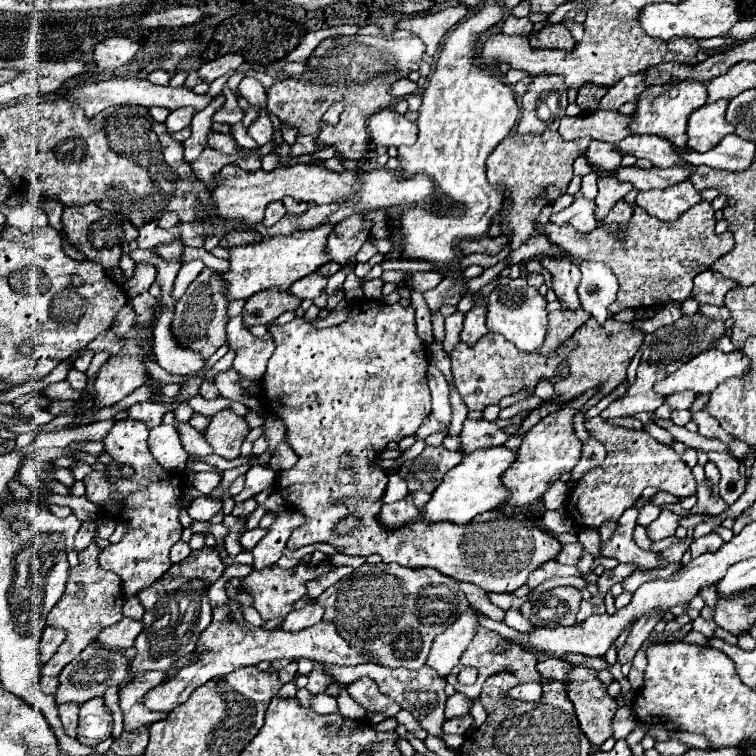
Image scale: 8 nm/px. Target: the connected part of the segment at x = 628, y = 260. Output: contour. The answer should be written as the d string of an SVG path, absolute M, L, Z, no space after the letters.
M699 202L687 210L675 222L663 222L649 216L643 208L635 206L635 214L625 226L601 224L589 234L577 232L567 224L539 224L535 228L551 238L553 244L563 248L575 262L599 260L611 266L613 274L619 280L616 300L609 305L609 311L619 312L623 308L643 308L659 306L669 300L691 298L693 278L707 270L719 256L733 248L733 234L715 234L715 212L709 202Z

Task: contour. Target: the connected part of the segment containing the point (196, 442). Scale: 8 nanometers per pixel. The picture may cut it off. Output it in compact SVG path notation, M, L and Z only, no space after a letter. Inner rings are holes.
M173 412L166 413L162 422L166 424L171 423L181 432L179 434L182 446L189 455L203 458L213 454L213 450L205 441L203 434L194 429L189 423L177 422Z

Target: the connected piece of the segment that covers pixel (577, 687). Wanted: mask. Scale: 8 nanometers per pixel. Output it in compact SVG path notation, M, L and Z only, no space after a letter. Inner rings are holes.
M575 666L575 670L569 674L567 692L575 706L581 730L591 744L601 746L613 734L611 718L617 712L617 704L607 694L605 684L599 682L595 670Z

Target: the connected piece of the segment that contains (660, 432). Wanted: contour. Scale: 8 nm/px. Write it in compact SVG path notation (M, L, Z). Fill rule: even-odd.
M649 422L649 424L645 424L643 426L655 440L659 440L661 444L665 444L665 446L673 446L675 444L675 438L665 430L665 428L661 428L661 426L657 426L655 422Z

